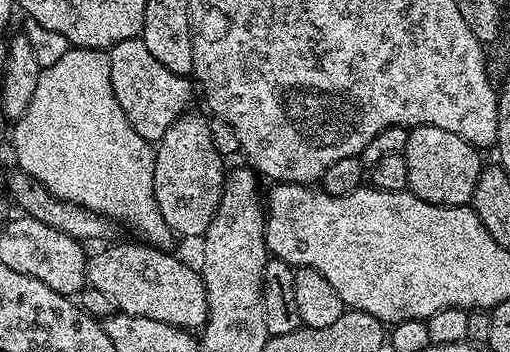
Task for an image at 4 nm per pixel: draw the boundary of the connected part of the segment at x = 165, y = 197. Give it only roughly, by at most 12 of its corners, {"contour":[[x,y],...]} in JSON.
{"contour":[[188,110],[155,148],[153,194],[179,236],[202,237],[223,193],[211,121]]}

